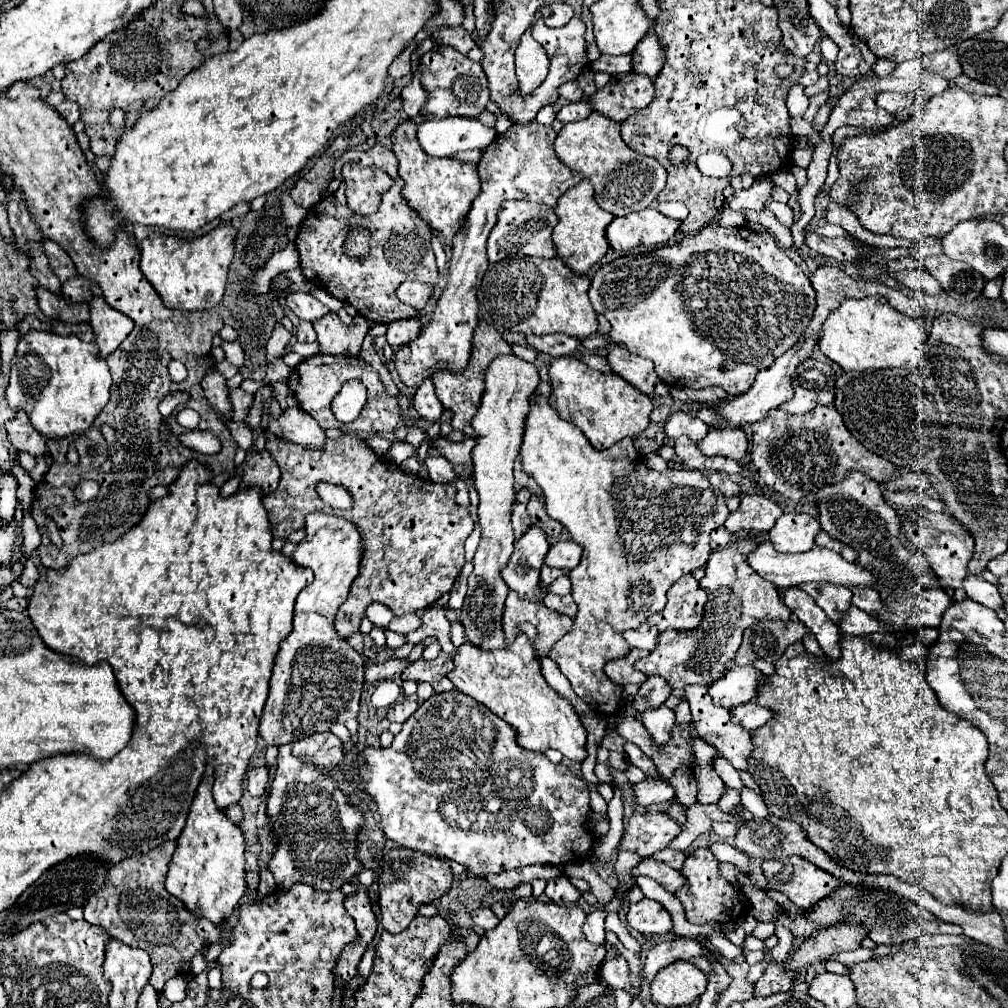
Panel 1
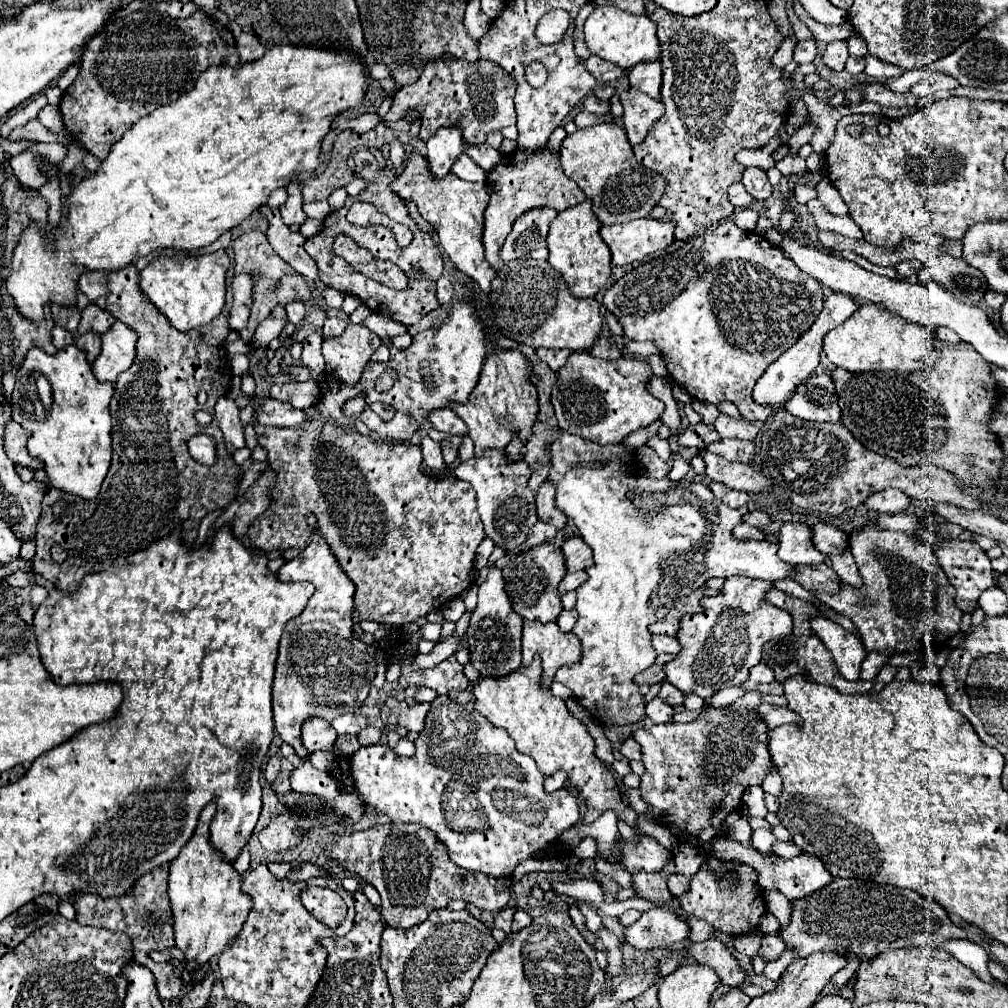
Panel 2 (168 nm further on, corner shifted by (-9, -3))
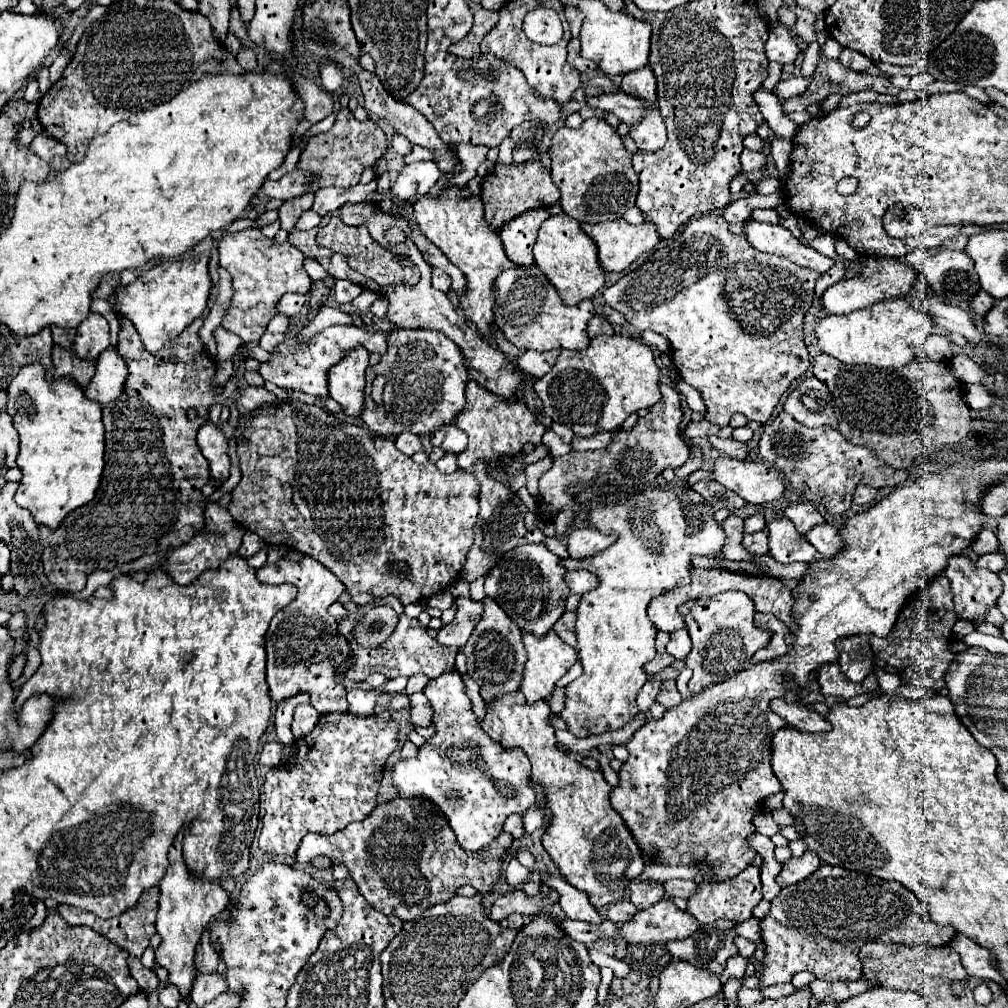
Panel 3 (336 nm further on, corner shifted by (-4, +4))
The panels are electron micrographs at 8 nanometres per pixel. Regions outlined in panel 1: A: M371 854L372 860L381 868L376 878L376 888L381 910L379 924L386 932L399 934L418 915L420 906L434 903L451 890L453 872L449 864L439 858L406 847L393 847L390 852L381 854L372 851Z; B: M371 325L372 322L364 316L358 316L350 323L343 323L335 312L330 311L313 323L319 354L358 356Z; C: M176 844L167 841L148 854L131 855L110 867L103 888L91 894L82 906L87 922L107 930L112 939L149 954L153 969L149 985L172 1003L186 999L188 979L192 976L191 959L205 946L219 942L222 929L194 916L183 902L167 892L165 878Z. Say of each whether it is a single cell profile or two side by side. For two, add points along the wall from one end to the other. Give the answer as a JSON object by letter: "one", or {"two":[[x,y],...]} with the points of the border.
{"A":"one","B":"one","C":{"two":[[188,978],[186,976],[171,977],[163,985],[162,993]]}}

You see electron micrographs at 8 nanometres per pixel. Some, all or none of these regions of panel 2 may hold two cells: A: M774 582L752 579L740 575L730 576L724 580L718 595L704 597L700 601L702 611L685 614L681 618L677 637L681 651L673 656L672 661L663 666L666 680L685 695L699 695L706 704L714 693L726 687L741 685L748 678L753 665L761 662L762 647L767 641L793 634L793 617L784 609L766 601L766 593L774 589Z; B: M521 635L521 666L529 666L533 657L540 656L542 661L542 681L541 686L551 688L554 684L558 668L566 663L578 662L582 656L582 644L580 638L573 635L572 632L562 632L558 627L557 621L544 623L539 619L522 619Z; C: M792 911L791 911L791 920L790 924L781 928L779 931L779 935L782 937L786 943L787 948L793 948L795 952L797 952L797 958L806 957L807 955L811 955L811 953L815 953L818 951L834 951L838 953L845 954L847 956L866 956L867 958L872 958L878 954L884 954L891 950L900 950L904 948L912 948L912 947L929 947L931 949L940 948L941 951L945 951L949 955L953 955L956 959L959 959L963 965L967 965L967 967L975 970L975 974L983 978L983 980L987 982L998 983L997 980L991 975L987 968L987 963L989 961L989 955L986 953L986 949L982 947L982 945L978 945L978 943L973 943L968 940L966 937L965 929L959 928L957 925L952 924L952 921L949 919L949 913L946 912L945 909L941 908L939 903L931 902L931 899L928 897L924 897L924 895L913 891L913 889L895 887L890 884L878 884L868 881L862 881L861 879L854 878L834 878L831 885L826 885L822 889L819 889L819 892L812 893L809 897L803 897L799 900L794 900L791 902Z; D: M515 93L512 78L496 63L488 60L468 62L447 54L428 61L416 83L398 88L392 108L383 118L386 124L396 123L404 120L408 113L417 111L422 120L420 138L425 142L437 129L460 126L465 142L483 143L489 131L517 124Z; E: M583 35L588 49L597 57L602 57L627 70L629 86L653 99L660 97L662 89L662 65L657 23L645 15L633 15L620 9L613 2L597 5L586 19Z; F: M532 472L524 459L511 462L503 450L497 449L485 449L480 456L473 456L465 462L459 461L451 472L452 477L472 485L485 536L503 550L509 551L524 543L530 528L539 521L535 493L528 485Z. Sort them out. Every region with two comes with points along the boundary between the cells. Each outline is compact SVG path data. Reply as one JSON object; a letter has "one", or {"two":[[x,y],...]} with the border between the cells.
{"A":"one","B":"one","C":{"two":[[965,938],[950,938],[941,947]]},"D":"one","E":{"two":[[658,60],[642,61],[627,70]]},"F":"one"}

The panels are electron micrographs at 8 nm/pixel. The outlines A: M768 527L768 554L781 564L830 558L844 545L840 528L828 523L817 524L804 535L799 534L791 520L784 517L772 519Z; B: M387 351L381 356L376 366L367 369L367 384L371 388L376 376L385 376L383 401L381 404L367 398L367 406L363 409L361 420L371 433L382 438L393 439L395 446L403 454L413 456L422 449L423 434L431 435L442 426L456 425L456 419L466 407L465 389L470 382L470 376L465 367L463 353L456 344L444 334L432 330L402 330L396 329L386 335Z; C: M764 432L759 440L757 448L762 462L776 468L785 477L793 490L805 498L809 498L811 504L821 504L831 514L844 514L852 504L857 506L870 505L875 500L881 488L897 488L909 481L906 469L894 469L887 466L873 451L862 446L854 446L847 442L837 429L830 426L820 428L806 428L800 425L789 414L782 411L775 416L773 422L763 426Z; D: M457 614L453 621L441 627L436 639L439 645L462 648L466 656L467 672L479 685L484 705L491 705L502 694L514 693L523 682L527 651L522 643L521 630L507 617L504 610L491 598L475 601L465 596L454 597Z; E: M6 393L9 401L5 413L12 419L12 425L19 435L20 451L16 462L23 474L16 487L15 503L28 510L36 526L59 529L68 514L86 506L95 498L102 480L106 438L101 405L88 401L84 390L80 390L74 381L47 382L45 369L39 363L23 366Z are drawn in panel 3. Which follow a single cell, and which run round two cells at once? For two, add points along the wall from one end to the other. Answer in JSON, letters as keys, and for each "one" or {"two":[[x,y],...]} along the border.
{"A":{"two":[[804,535],[804,538],[820,556]]},"B":{"two":[[419,437],[414,433],[403,431],[397,433],[392,438]]},"C":{"two":[[879,489],[859,483],[852,491],[852,503]]},"D":{"two":[[483,601],[481,619],[462,647]]},"E":"one"}

